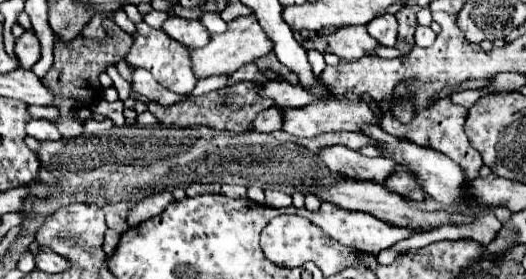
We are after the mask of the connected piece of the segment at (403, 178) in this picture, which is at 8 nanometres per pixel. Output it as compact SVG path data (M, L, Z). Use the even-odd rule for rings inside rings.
M397 168L397 172L389 176L385 186L397 194L403 194L403 196L415 200L415 202L425 200L423 186L419 186L419 182L415 182L415 178L411 178L411 174L407 174L407 170L403 170L403 168Z

